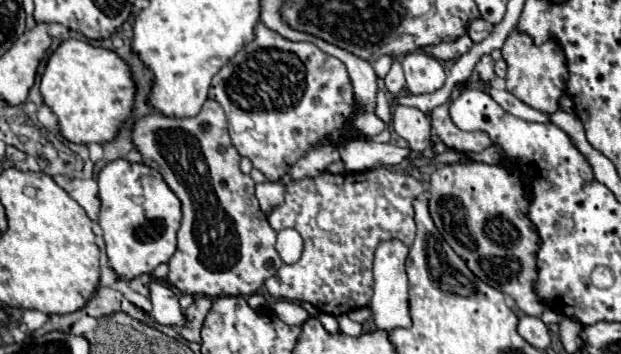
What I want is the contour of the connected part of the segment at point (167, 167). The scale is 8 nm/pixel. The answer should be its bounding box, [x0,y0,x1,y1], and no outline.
[134,99,282,297]

